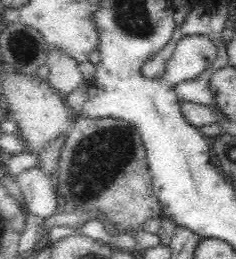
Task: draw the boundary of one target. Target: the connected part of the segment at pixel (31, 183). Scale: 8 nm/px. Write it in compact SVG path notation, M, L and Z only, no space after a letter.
M37 166L29 167L21 171L16 182L20 185L28 209L47 222L53 221L59 204L56 201L57 194L49 186L48 175Z

